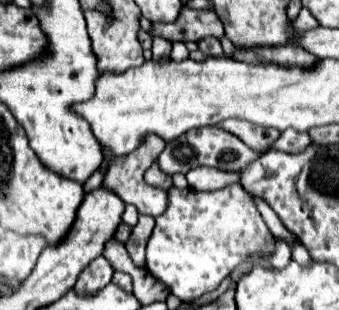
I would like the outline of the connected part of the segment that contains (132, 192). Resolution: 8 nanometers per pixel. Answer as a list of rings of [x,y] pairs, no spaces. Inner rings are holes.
[[[148,135],[148,139],[144,141],[144,147],[138,147],[136,151],[132,151],[132,155],[124,155],[124,157],[114,157],[114,155],[108,155],[104,151],[104,159],[106,159],[106,177],[104,177],[104,185],[112,191],[116,191],[120,195],[120,199],[124,199],[124,203],[132,203],[138,207],[140,213],[144,215],[152,215],[152,217],[158,217],[160,213],[164,213],[164,207],[168,205],[168,197],[166,197],[166,191],[164,189],[158,189],[158,187],[152,187],[144,181],[144,173],[146,169],[152,165],[156,160],[160,152],[164,149],[164,141],[156,139],[156,135]]]

